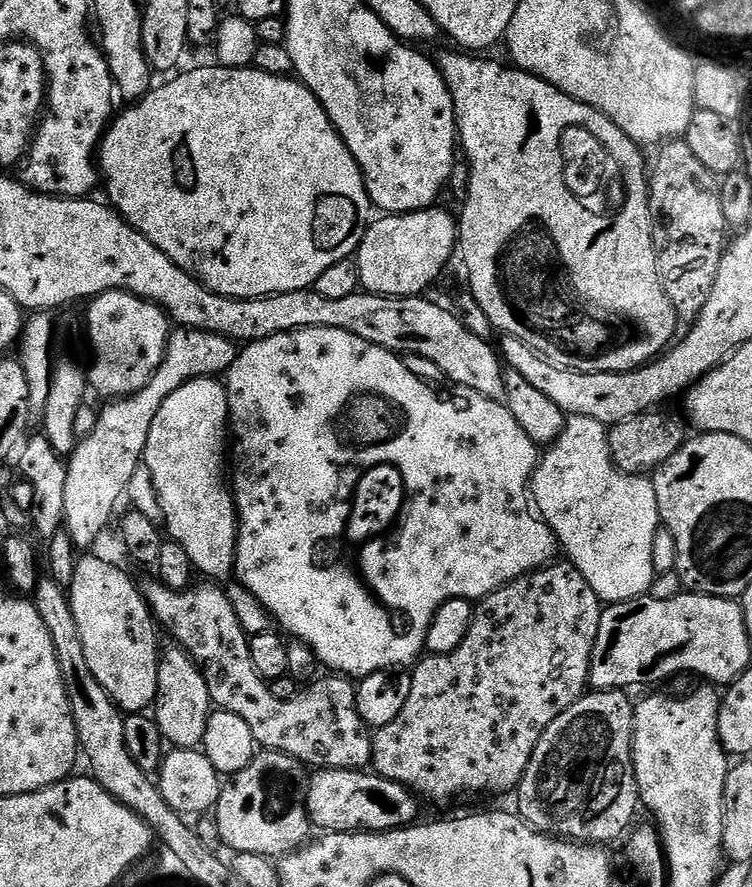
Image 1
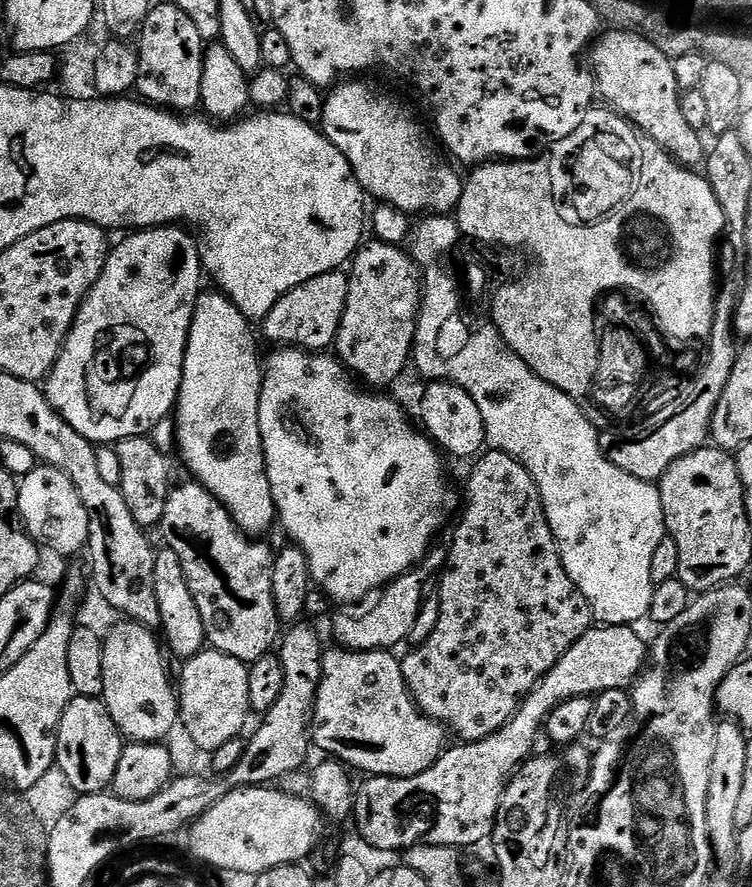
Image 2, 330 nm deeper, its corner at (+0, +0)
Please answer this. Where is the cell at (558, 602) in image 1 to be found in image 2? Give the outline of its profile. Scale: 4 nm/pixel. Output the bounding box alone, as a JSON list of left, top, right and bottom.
[400,450,594,742]

